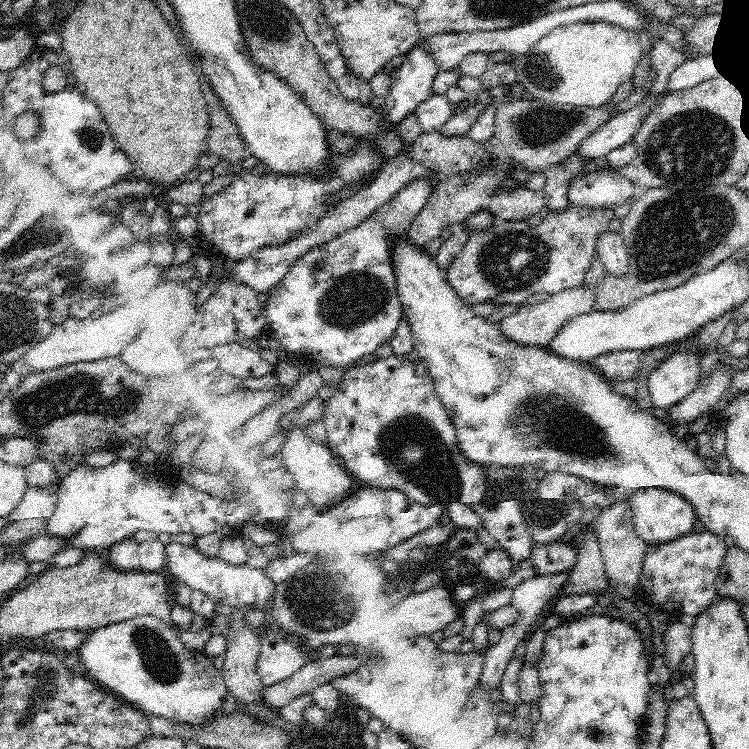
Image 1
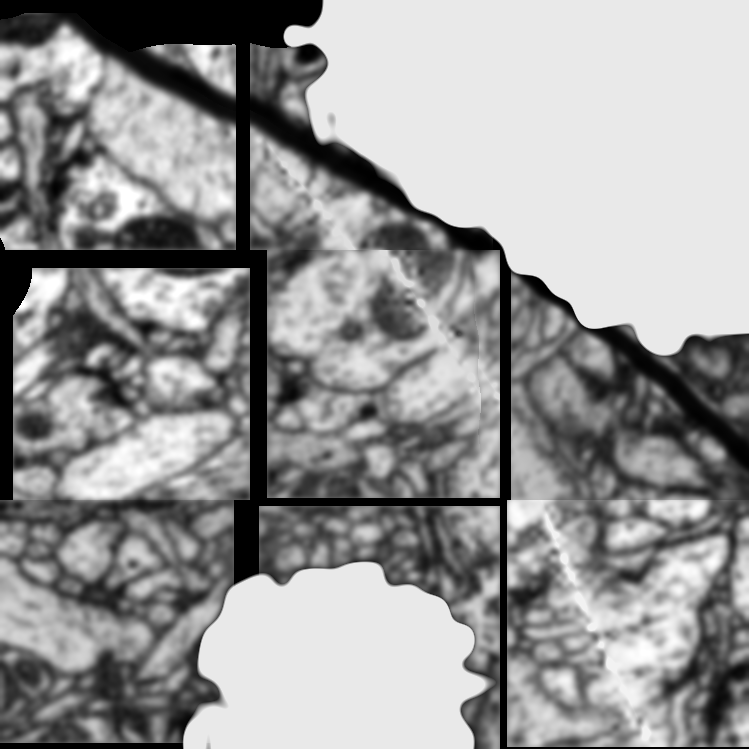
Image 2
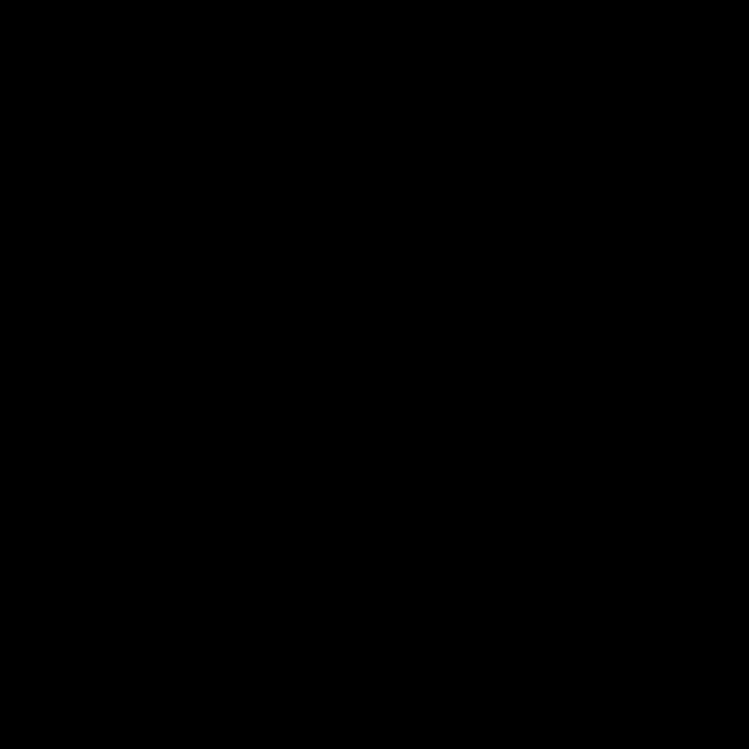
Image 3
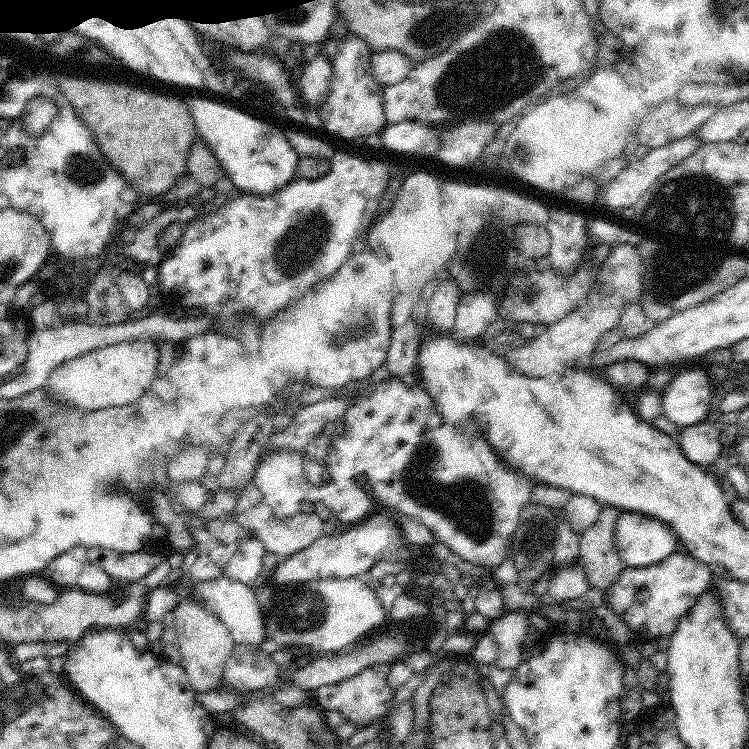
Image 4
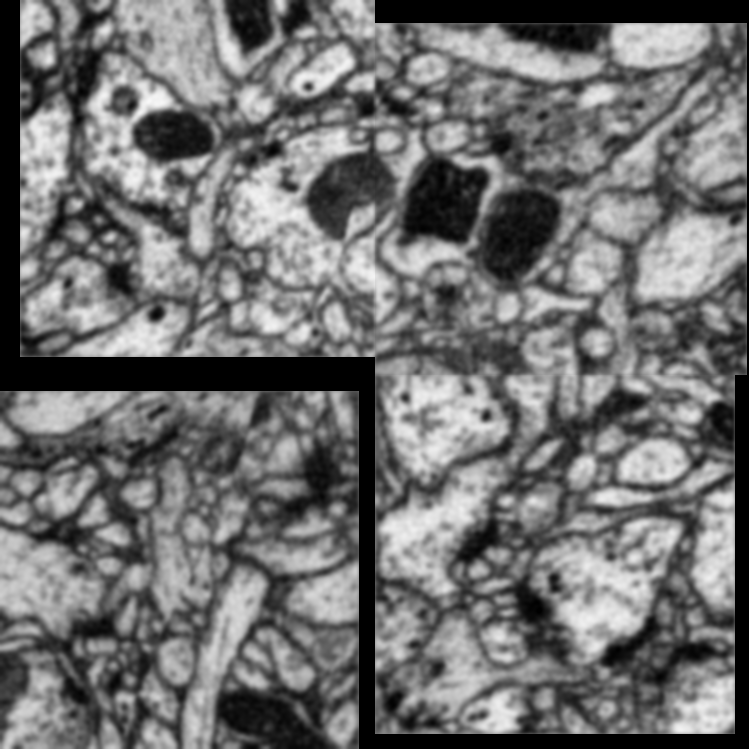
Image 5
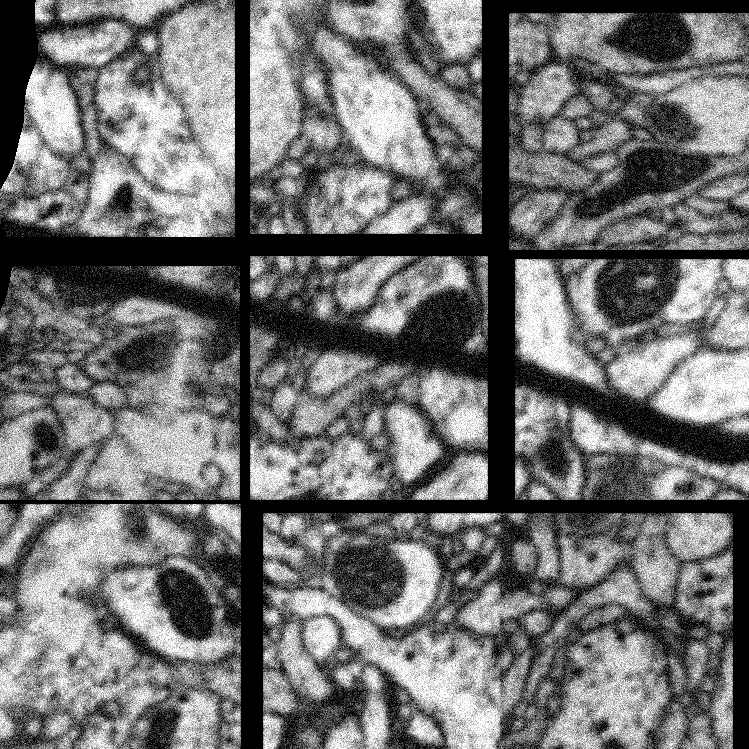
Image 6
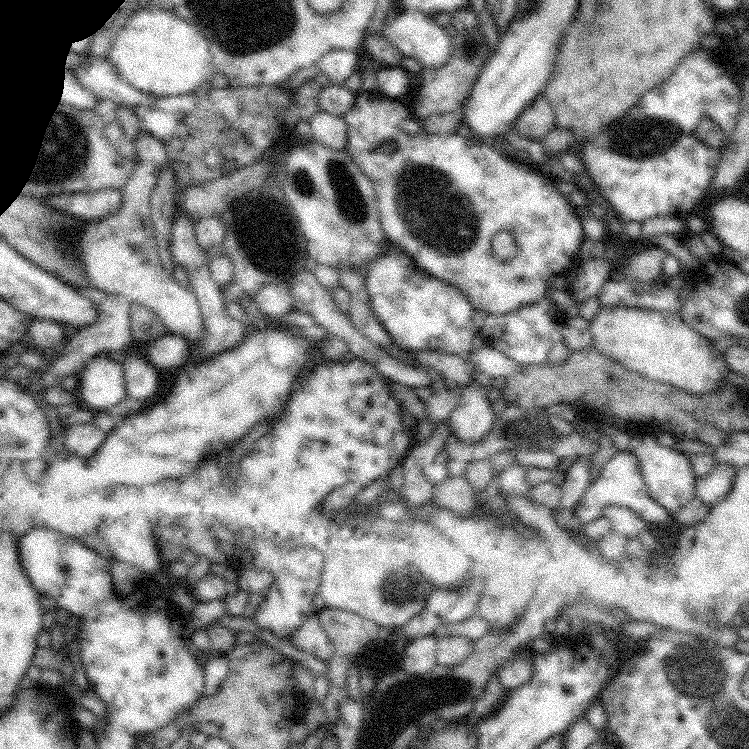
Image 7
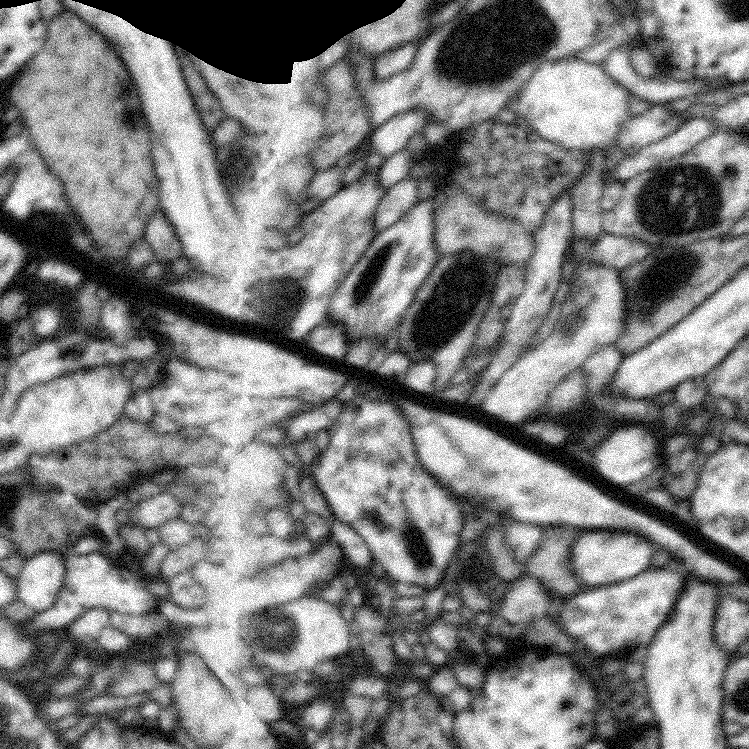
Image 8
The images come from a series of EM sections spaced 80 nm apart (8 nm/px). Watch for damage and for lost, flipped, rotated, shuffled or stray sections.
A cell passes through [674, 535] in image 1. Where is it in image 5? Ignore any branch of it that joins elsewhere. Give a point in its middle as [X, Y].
[659, 461]

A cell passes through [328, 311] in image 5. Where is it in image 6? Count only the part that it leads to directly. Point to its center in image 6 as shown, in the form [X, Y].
[415, 451]

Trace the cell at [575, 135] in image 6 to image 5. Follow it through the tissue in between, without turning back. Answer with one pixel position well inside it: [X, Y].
[450, 135]

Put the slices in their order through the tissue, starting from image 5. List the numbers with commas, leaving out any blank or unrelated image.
5, 2, 7, 8, 4, 1, 6

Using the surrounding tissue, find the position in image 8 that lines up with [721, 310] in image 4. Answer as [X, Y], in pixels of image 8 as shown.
[670, 350]

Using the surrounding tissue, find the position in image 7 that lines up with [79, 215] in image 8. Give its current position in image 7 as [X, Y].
[621, 125]

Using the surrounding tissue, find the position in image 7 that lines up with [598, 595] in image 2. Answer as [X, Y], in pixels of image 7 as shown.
[157, 599]

